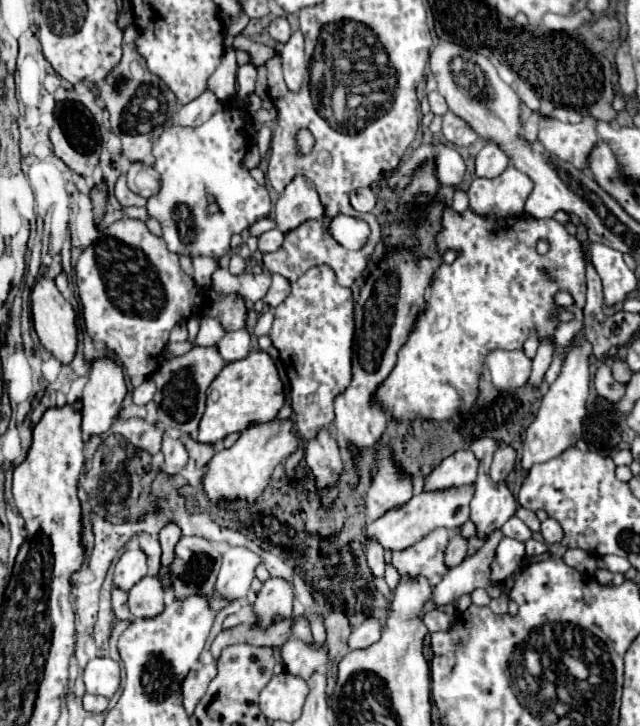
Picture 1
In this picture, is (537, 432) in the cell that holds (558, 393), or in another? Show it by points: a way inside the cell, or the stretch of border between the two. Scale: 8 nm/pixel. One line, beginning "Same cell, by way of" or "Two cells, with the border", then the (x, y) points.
Same cell, by way of (545, 414)

